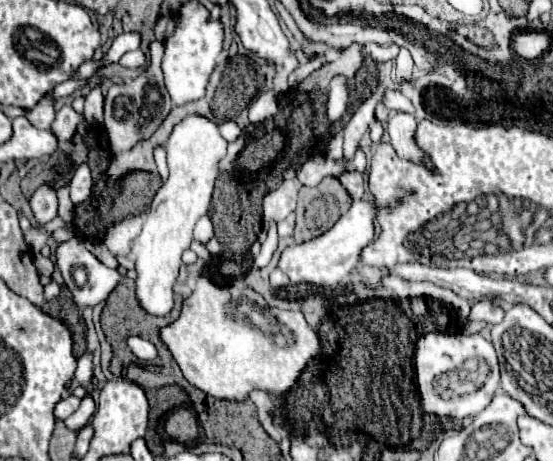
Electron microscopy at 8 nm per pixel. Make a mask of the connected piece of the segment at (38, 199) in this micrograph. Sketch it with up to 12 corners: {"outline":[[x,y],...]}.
{"outline":[[46,183],[30,199],[40,225],[58,215],[56,189]]}

